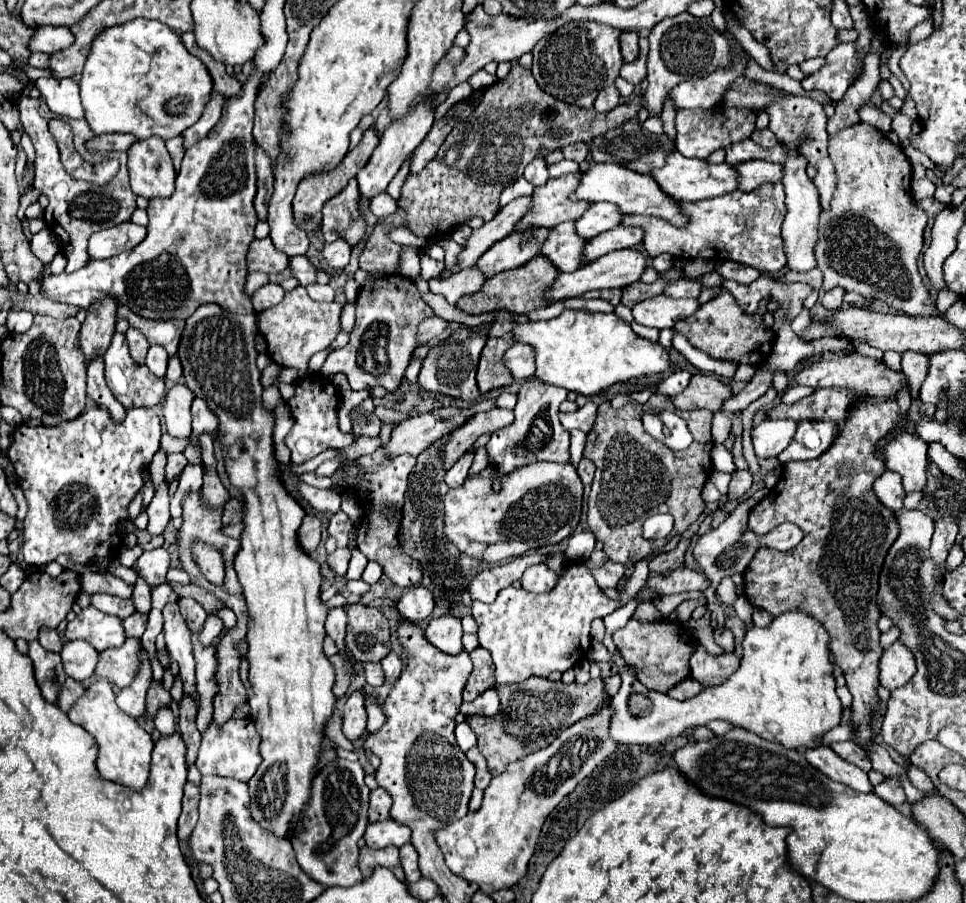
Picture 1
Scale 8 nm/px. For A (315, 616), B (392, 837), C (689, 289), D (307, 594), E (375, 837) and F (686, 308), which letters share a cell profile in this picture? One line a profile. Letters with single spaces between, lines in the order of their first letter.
A D
B E
C
F

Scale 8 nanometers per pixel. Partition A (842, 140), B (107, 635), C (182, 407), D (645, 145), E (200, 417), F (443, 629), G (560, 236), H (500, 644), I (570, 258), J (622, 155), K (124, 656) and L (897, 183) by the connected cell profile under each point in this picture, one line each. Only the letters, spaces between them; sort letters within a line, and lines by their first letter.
A L
B
C
D J
E
F
G I
H
K

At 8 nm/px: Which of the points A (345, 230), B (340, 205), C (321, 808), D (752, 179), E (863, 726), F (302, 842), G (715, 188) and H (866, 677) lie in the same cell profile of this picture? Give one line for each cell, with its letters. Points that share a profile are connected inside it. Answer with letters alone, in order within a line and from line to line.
A B
C F
D
E H
G

